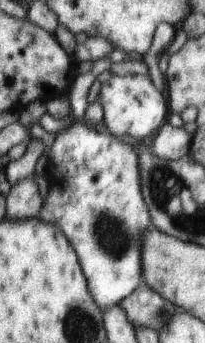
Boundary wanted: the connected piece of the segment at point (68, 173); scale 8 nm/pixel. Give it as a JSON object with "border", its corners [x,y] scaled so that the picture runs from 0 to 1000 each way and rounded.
{"border":[[[385,356],[341,362],[327,379],[283,388],[244,429],[234,464],[273,499],[283,545],[234,542],[190,638],[215,650],[244,644],[302,668],[380,743],[429,848],[502,913],[527,895],[629,869],[698,819],[693,679],[737,659],[741,630],[693,569],[688,475],[673,475],[668,440],[663,426],[620,423],[532,388],[478,388]]]}

